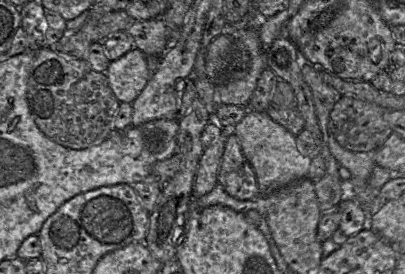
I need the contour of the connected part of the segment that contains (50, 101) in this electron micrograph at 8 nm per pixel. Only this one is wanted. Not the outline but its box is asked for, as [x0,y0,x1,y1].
[27,46,120,149]

